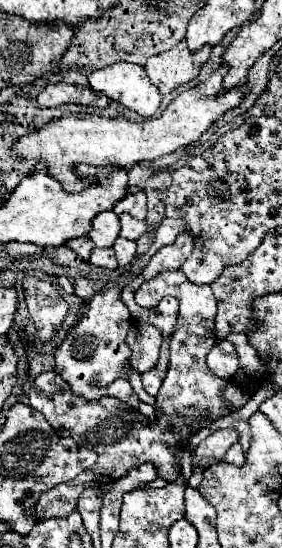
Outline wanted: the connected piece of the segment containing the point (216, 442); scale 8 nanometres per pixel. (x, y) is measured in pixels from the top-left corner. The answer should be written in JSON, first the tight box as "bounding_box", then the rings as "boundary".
{"bounding_box":[194,429,238,459],"boundary":[[[216,429],[214,433],[210,433],[194,451],[196,459],[206,459],[206,457],[214,457],[214,459],[222,459],[226,455],[226,451],[230,449],[232,443],[238,441],[238,433],[234,429]]]}

